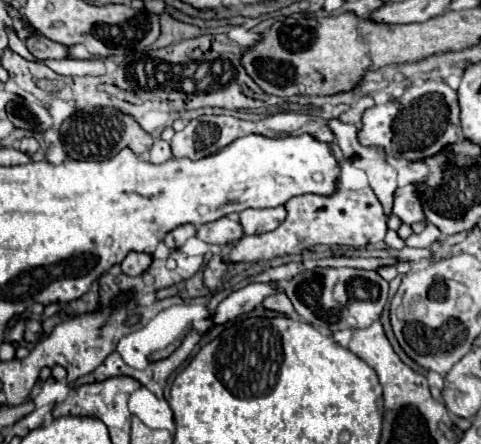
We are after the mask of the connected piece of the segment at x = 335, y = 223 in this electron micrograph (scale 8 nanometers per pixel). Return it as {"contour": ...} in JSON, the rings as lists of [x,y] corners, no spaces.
{"contour":[[[340,189],[332,197],[320,197],[314,193],[296,195],[284,203],[286,219],[270,233],[250,235],[238,241],[222,257],[224,263],[260,263],[280,255],[302,255],[316,245],[346,245],[366,247],[376,245],[386,233],[386,215],[372,189],[344,191]]]}

